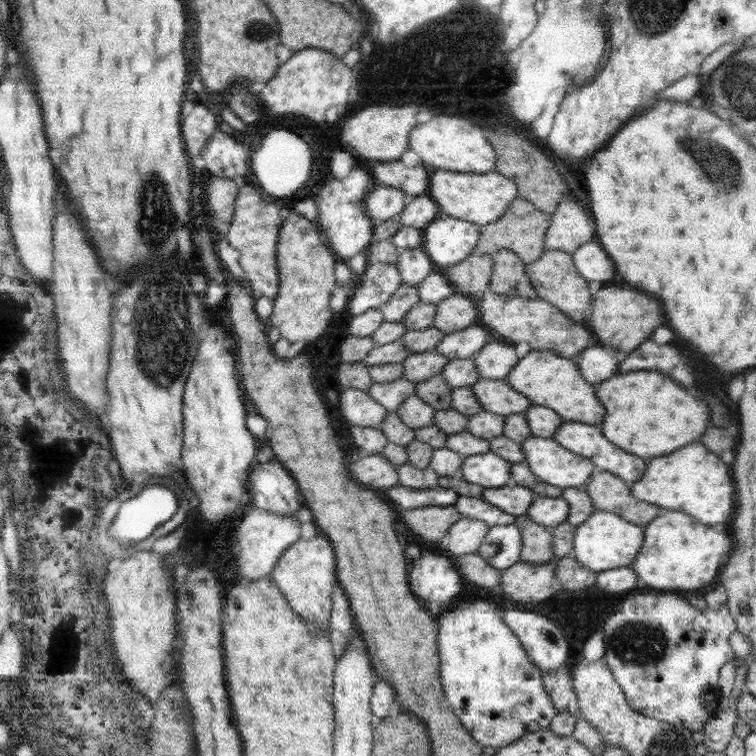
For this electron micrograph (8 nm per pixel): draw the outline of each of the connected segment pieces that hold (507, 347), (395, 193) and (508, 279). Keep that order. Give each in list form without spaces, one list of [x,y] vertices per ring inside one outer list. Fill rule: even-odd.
[[[501,339],[486,343],[472,359],[482,379],[505,379],[518,362],[514,345]]]
[[[378,185],[364,197],[365,213],[372,222],[390,220],[402,212],[408,198],[402,190]]]
[[[502,250],[492,255],[493,271],[489,288],[498,294],[536,299],[537,290],[525,273],[525,262],[515,252]]]

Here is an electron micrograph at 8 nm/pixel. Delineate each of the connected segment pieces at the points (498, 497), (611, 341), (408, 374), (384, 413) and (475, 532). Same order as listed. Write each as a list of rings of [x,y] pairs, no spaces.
[[[511,483],[498,488],[485,488],[481,497],[502,512],[518,517],[525,514],[536,494],[529,488]]]
[[[606,285],[596,286],[593,293],[591,313],[585,324],[593,332],[595,342],[599,346],[628,354],[638,348],[646,338],[650,338],[654,328],[664,322],[662,304],[652,296]]]
[[[435,350],[412,353],[401,362],[403,377],[412,383],[418,383],[441,373],[449,362],[449,358]]]
[[[358,389],[340,390],[338,411],[351,426],[360,427],[376,428],[389,416],[388,410],[368,392]]]
[[[462,517],[451,526],[440,546],[446,554],[452,557],[476,553],[488,532],[490,532],[490,527],[484,522]]]

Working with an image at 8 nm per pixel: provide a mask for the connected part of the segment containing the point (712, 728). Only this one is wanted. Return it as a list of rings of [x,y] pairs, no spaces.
[[[749,660],[740,662],[737,672],[733,691],[728,698],[728,709],[717,710],[712,718],[709,718],[702,728],[704,735],[701,744],[712,752],[723,752],[728,746],[730,739],[734,737],[734,723],[739,719],[736,710],[736,703],[740,693],[745,691],[745,678],[748,674]]]

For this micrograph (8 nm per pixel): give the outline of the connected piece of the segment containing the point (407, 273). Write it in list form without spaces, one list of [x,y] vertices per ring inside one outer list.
[[[421,246],[413,249],[402,249],[396,265],[402,283],[408,286],[417,287],[426,276],[437,271],[436,266]]]

